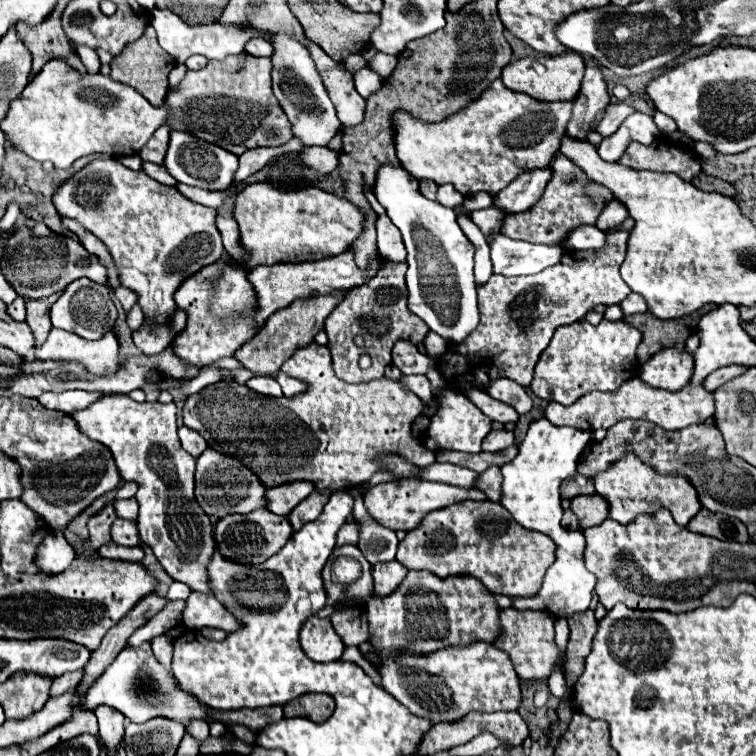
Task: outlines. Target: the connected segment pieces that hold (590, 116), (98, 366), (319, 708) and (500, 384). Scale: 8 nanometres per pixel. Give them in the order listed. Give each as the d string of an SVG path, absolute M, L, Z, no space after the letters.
M590 60L586 64L586 74L578 98L574 102L574 112L568 122L566 134L570 138L586 140L586 134L592 130L592 122L596 114L604 110L608 104L610 104L610 96L606 92L606 82L602 78L602 72L596 66L596 60Z
M52 328L48 340L34 350L36 358L48 360L48 358L68 358L76 360L86 366L92 374L112 374L118 360L118 340L114 332L108 332L100 340L84 340L80 336L74 336L70 332L62 332Z
M304 694L284 706L284 718L308 718L312 722L324 722L334 712L334 700L328 694Z
M506 378L494 380L488 388L488 394L504 404L510 404L518 414L526 414L532 408L532 398L528 396L526 388L522 388L514 380L506 380Z

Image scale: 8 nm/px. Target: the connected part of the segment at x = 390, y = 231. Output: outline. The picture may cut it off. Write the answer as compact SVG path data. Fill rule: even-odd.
M386 214L378 216L376 220L376 232L378 232L378 250L380 254L391 262L404 262L407 252L398 228L390 222Z

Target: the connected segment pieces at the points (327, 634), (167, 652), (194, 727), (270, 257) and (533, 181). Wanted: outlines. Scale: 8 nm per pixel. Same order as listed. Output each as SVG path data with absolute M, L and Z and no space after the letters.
M310 616L300 628L300 646L314 662L332 662L342 656L344 644L334 632L330 620Z
M158 636L158 640L152 642L152 650L154 650L154 656L160 664L170 666L170 660L172 660L172 640L170 638Z
M194 720L190 726L188 726L188 730L186 730L190 736L194 736L196 740L206 740L208 736L210 736L210 730L208 730L208 724L206 722L202 722L202 720Z
M258 182L236 194L234 220L238 222L240 244L248 252L248 258L244 262L230 258L230 264L250 270L258 264L306 262L340 254L360 236L366 216L346 198L338 198L320 188L280 192Z
M550 168L526 172L518 176L514 184L508 184L502 192L494 196L494 206L500 208L502 212L524 212L526 208L532 208L532 204L536 204L548 180L550 180Z

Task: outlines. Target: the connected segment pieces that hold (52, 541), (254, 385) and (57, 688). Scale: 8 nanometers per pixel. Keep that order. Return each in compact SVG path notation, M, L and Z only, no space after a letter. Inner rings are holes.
M54 532L46 536L44 542L40 544L36 552L36 562L38 568L42 568L42 572L58 574L70 566L74 556L76 556L74 548L64 540L62 532Z
M254 376L246 382L246 386L258 394L266 394L266 396L282 396L280 384L272 378L272 376Z
M80 668L78 672L64 672L62 676L54 678L52 688L50 688L50 694L52 694L52 696L60 696L60 694L64 694L66 690L76 688L76 684L82 680L82 676L84 676L84 668Z

